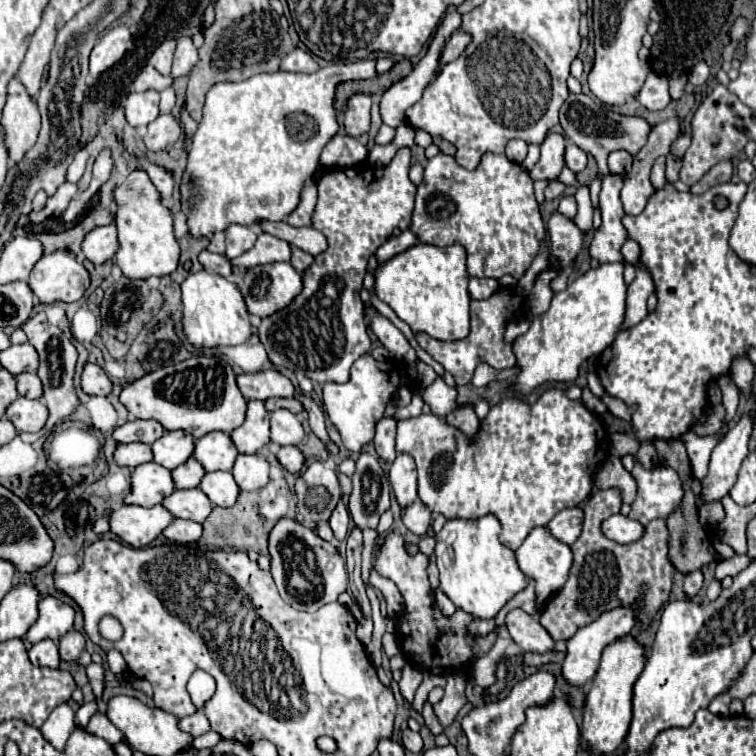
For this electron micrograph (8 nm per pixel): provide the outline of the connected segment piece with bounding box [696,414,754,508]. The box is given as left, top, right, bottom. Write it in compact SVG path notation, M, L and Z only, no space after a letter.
M744 416L712 450L710 468L706 478L700 482L702 492L696 506L722 500L736 482L742 460L748 456L748 440L752 434L752 418Z

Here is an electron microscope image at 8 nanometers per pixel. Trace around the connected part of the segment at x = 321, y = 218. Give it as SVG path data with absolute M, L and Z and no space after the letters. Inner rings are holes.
M398 148L396 156L388 166L382 166L378 170L368 166L354 180L350 180L342 170L328 172L318 180L318 204L314 210L312 226L318 228L328 238L328 250L322 252L322 256L314 258L316 262L314 268L310 268L310 272L304 272L304 290L294 298L294 302L288 308L268 318L262 318L258 336L268 350L272 364L284 366L292 372L302 370L304 376L320 384L346 382L350 378L352 362L370 352L372 340L368 336L368 328L364 322L364 308L360 300L362 280L366 276L368 258L390 238L392 230L394 228L406 230L410 226L416 186L410 182L408 170L410 170L410 148Z

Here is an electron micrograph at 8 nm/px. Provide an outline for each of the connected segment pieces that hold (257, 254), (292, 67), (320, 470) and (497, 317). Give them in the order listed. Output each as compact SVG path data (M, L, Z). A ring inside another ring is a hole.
M260 234L254 248L250 252L244 252L238 256L238 260L230 260L234 266L252 268L258 264L270 264L270 262L290 262L292 260L292 248L288 242L274 238L270 234Z
M300 48L286 54L280 64L280 70L284 70L284 72L302 72L302 74L312 74L318 68L320 66L316 64L313 56Z
M310 462L296 480L298 508L304 516L304 526L316 530L318 522L328 522L340 500L340 484L336 472L324 462Z
M500 288L490 300L472 300L470 302L470 334L464 340L456 340L456 342L442 342L442 340L434 340L424 332L414 334L416 342L420 344L422 350L426 350L436 362L440 362L456 380L458 386L468 384L472 380L474 368L480 360L486 360L490 366L502 370L502 368L512 368L516 364L514 354L510 344L504 342L504 328L510 320L520 318L522 314L522 298L516 296L512 290L504 290Z

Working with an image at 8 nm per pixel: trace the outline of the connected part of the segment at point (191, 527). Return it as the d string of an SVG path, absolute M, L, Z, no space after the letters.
M172 520L170 526L162 532L164 538L170 542L182 542L182 544L192 544L202 536L202 524L194 520Z

